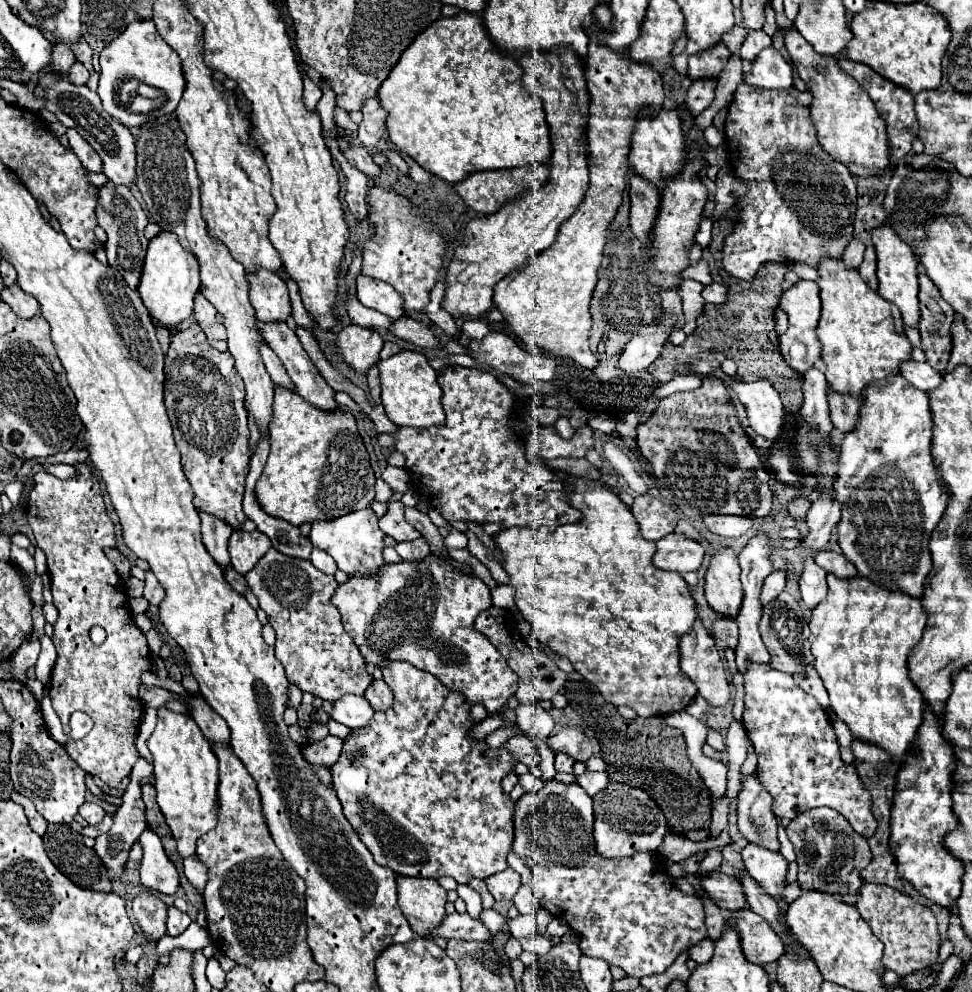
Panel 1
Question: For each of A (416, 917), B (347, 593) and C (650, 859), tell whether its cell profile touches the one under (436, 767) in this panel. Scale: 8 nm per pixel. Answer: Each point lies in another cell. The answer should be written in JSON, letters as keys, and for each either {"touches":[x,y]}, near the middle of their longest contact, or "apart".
{"A":{"touches":[416,876]},"B":{"touches":[432,675]},"C":{"touches":[512,826]}}

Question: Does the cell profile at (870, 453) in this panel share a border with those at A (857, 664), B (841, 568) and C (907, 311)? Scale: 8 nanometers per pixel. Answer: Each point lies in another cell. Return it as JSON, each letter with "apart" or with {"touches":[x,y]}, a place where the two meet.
{"A":{"touches":[888,589]},"B":{"touches":[851,562]},"C":"apart"}

